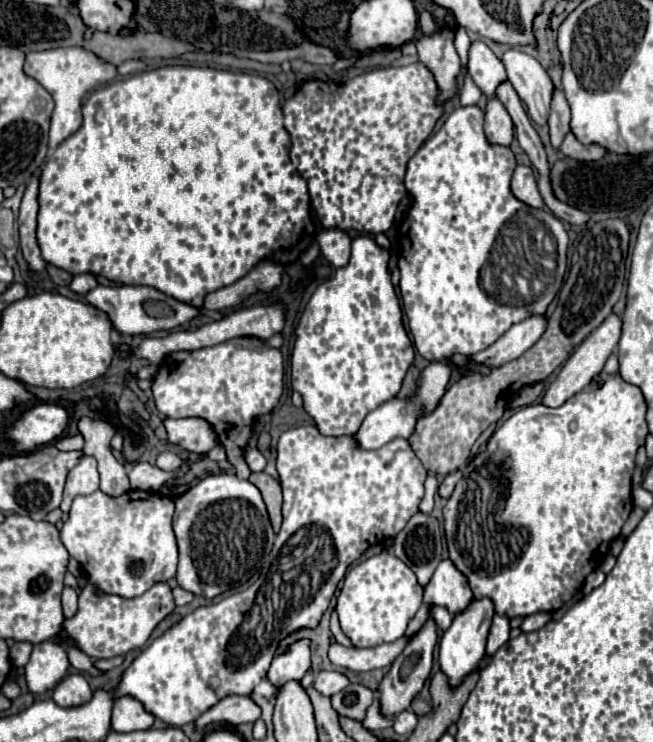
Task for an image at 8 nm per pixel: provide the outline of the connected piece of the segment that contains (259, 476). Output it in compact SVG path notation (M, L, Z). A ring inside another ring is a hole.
M256 472L256 474L250 476L250 482L260 490L264 504L268 508L272 528L274 528L274 532L278 532L280 524L282 524L282 512L280 512L280 508L282 508L282 488L280 488L278 480L268 476L266 472Z

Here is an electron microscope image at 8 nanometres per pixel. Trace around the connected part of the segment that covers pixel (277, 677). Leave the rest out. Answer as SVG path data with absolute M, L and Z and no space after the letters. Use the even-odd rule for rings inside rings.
M300 640L300 642L292 644L292 648L286 654L274 656L268 676L266 676L266 680L274 688L274 698L278 696L278 690L286 682L290 682L290 680L300 682L304 678L304 674L310 670L310 648L308 646L310 646L308 640Z

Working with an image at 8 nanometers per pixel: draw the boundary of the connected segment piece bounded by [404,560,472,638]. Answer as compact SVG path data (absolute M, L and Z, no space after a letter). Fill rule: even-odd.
M450 560L440 562L432 580L428 582L428 586L424 590L422 608L410 620L404 638L410 638L420 630L420 626L426 622L430 606L440 604L452 616L456 616L456 614L462 614L462 610L466 610L466 606L470 602L472 602L472 590L468 586L466 578L454 568L454 564Z

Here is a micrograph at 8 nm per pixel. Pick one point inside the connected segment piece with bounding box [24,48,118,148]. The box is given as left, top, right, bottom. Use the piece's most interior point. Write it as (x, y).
(67, 73)

